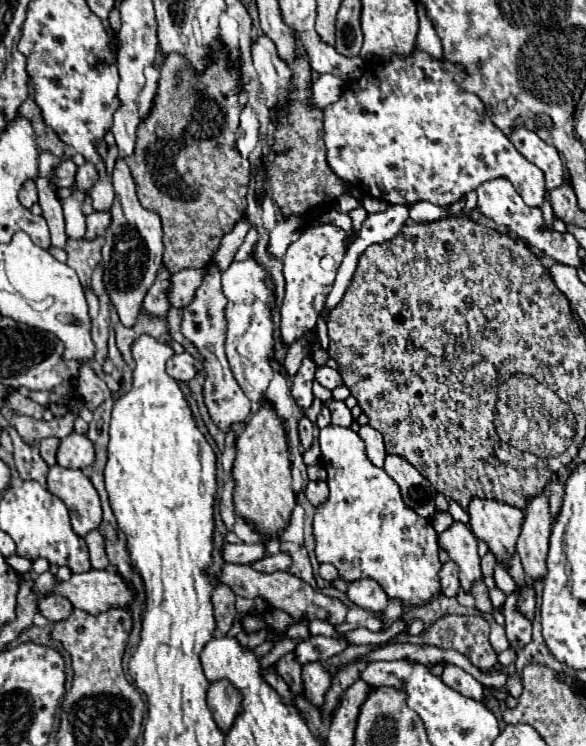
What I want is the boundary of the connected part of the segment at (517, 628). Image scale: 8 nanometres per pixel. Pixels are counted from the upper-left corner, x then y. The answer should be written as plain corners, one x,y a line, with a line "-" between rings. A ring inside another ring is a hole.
520,587
510,593
506,597
506,603
504,603
504,617
506,617
506,637
510,641
510,647
512,649
522,649
526,643
530,643
530,635
532,635
532,623
516,609
516,603
518,603
518,595
520,595

